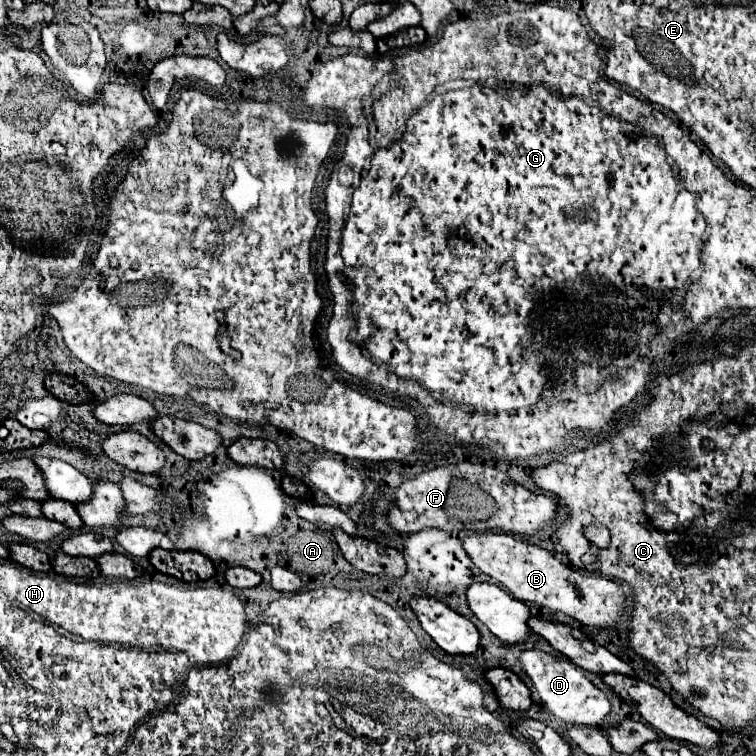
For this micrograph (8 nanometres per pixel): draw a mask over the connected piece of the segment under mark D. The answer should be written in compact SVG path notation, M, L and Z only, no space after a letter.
M533 648L519 656L519 662L525 674L531 678L533 686L539 692L541 702L563 722L579 726L601 726L611 712L611 702L607 696L593 686L569 660L559 660L553 654Z

